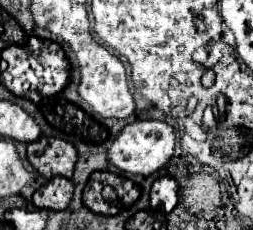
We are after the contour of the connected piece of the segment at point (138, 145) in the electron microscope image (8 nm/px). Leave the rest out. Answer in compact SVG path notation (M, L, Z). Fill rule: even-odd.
M133 121L121 129L117 139L107 147L107 159L121 171L133 175L151 175L173 157L175 133L173 127L161 121Z

